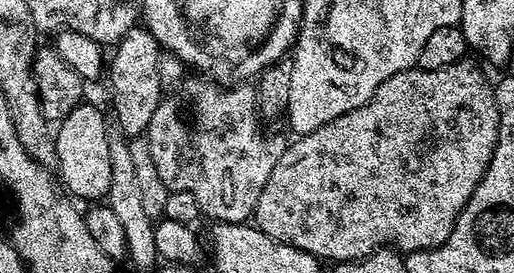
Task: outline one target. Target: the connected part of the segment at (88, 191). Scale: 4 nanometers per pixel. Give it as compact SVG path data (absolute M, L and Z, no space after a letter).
M79 104L76 108L72 108L72 112L68 112L66 119L57 123L54 136L58 157L56 174L61 185L75 199L102 200L108 192L108 184L112 184L112 160L108 160L110 134L108 129L106 130L105 116L96 107L86 105Z

